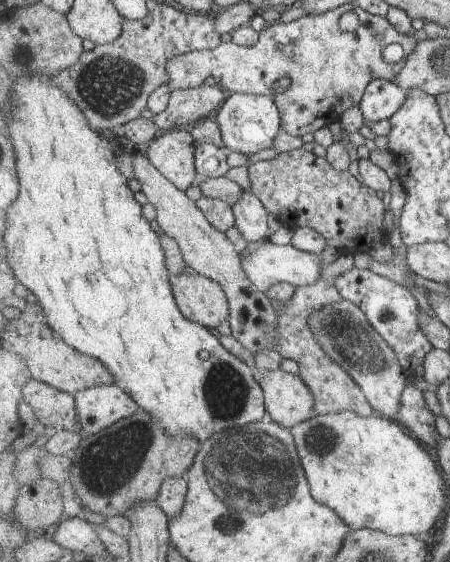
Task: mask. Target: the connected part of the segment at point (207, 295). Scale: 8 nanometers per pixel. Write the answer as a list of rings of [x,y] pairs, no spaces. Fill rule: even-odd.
[[[182,272],[171,274],[170,283],[178,307],[181,308],[181,312],[186,316],[186,319],[209,327],[212,331],[215,331],[220,323],[229,321],[229,299],[226,297],[223,287],[217,281],[196,272],[192,275]]]

